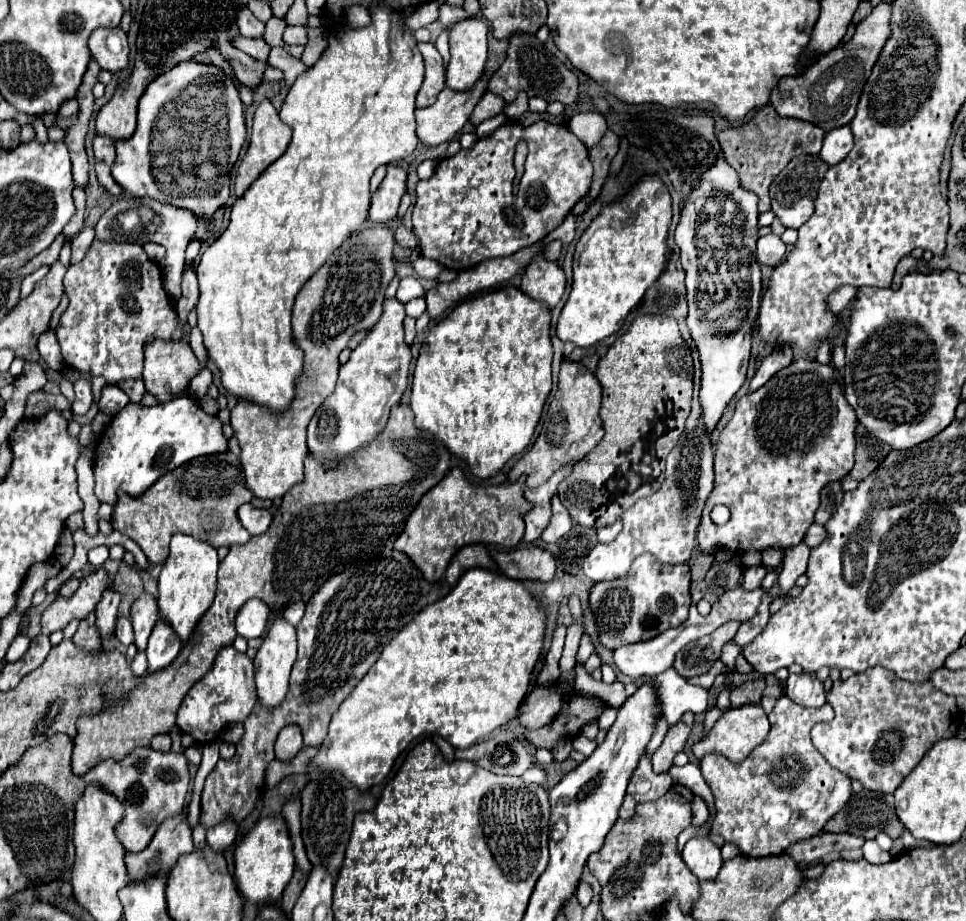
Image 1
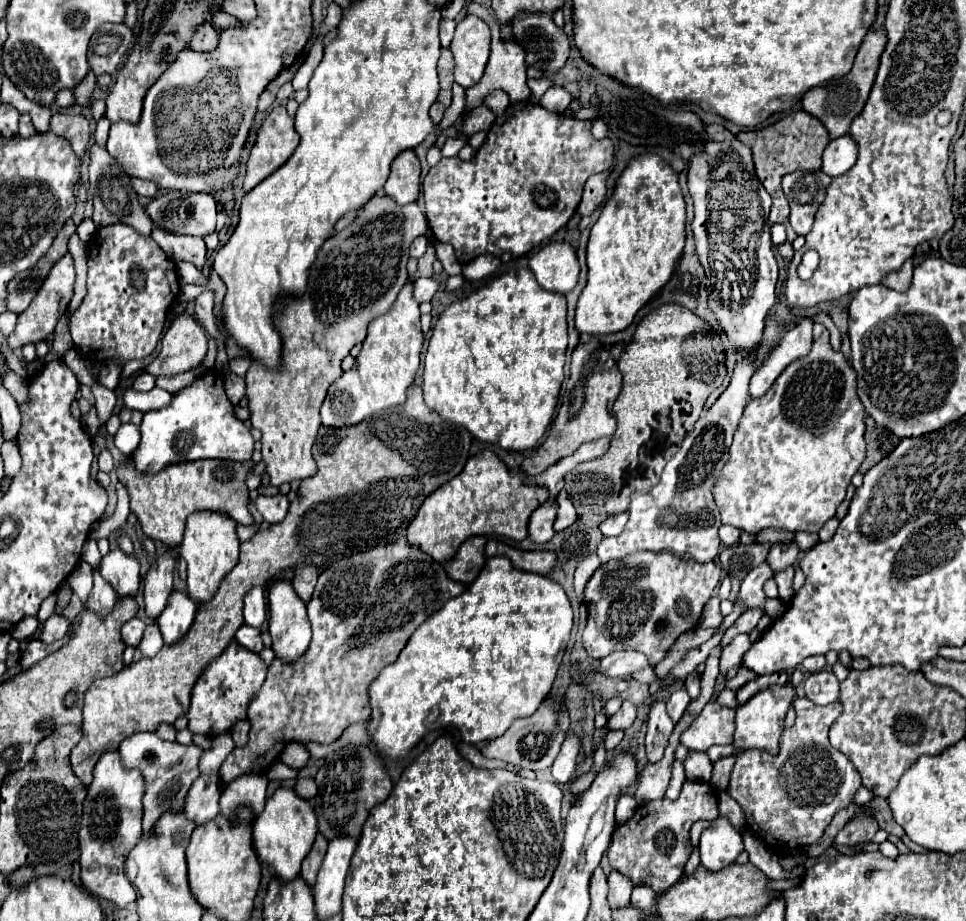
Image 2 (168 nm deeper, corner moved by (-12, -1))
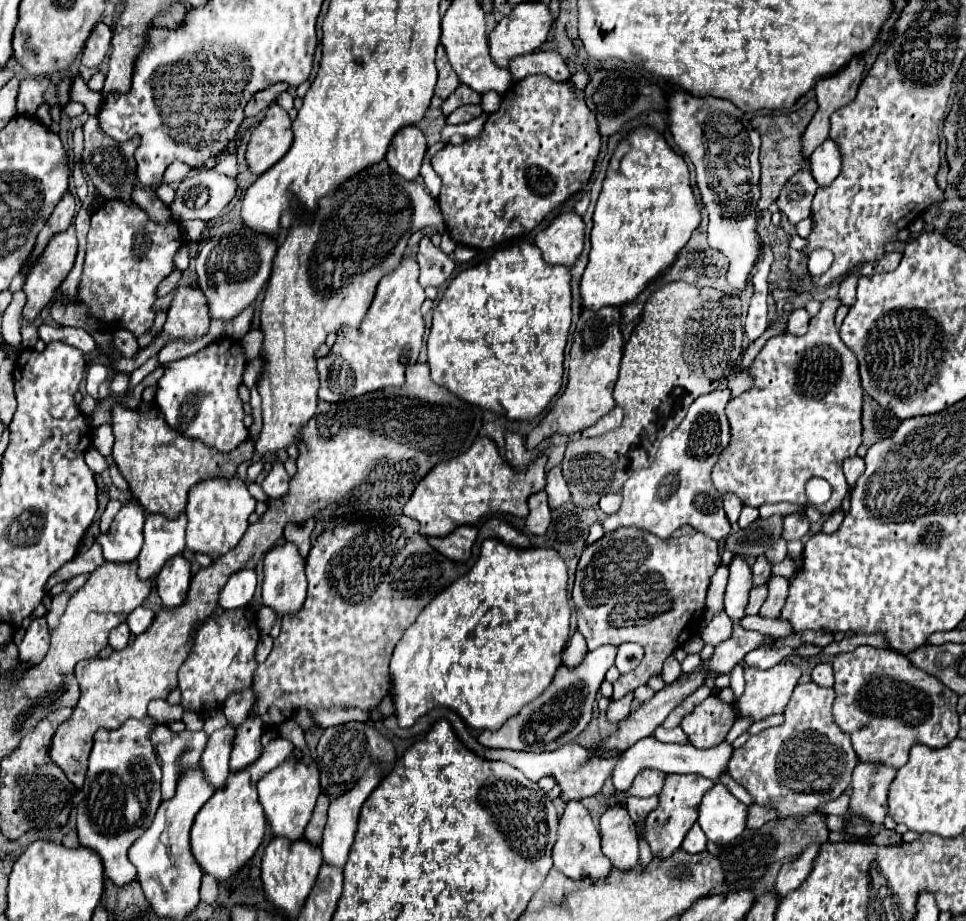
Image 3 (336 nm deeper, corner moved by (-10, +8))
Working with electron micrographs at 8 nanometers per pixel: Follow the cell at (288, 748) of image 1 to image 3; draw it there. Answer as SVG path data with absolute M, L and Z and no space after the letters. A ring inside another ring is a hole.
M282 737L272 739L252 765L244 767L242 771L230 771L226 783L198 811L196 821L192 825L192 853L200 863L202 871L210 873L216 881L224 881L234 875L262 843L266 831L266 815L258 801L256 783L262 775L278 767L286 757L290 757L292 751L294 745L290 741Z

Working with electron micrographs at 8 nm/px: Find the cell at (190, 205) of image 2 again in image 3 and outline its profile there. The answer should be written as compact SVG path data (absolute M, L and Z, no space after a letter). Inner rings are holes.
M198 169L186 175L176 189L176 199L170 205L176 221L216 219L224 207L236 197L238 179L214 169Z

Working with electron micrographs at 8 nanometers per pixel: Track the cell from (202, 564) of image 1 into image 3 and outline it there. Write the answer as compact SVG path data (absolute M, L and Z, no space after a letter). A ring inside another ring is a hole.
M238 475L232 477L212 477L202 483L196 483L188 493L188 527L186 527L186 547L194 553L208 553L220 557L230 551L242 539L248 529L248 517L254 513L256 499L250 495L246 481Z

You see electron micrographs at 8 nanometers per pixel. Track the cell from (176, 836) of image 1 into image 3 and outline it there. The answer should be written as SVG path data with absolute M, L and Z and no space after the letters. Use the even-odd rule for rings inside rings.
M226 725L218 731L214 731L208 739L208 745L202 753L202 761L200 765L204 767L204 773L208 777L208 781L220 789L228 777L228 761L230 761L230 751L234 745L234 737L236 737L236 727L234 725Z

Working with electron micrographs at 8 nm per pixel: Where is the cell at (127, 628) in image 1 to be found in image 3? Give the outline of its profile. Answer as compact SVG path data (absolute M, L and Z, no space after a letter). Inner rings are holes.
M126 623L118 625L116 629L112 629L112 631L108 633L108 645L110 645L112 649L122 649L128 641L130 641L130 631L126 629Z

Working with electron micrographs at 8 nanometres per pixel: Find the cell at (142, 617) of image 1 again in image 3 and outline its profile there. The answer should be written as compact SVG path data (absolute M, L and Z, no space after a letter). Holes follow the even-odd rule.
M182 511L176 519L166 519L160 513L148 513L144 523L144 545L138 555L138 577L156 577L162 565L174 555L184 551L186 513Z

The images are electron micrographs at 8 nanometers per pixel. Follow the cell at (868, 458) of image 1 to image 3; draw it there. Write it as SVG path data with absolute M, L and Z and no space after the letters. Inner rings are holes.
M864 397L864 405L862 405L862 435L864 441L858 447L858 455L864 457L866 451L876 443L882 441L886 437L892 437L894 431L898 429L900 419L890 411L880 407L872 397Z

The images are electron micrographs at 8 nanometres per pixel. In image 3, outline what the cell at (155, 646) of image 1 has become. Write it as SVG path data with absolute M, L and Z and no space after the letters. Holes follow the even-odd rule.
M182 553L174 555L174 559L166 561L166 565L156 577L156 587L164 601L164 607L166 609L178 607L186 599L188 585L190 585L190 561L182 557Z

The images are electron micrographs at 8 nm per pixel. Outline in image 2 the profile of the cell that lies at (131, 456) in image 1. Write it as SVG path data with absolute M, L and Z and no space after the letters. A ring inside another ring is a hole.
M212 370L200 376L194 384L174 394L170 406L154 412L146 412L140 424L142 440L130 454L134 468L142 474L158 474L170 464L194 462L204 458L220 460L252 460L254 438L250 430L232 412L232 404L226 398L222 386L222 374Z

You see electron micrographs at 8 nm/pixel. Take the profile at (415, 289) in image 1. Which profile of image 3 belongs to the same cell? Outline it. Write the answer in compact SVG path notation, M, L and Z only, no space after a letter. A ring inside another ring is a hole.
M424 237L419 242L416 261L420 265L420 285L440 287L446 283L454 271L454 261L436 245L432 245L429 237Z

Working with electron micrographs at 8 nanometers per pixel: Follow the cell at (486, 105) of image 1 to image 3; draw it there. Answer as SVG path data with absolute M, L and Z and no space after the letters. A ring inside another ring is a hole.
M462 105L452 115L448 115L446 123L448 125L458 125L458 123L466 123L466 121L470 121L474 117L480 117L480 115L482 115L482 109L478 105Z

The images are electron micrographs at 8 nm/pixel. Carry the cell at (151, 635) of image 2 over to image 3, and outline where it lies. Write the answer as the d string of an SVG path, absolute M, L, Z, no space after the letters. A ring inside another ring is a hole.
M136 607L136 609L126 617L126 625L128 625L128 629L130 629L130 635L136 637L136 635L140 635L142 631L146 631L148 625L152 623L152 619L154 619L154 611L150 611L150 609L146 609L146 607Z

